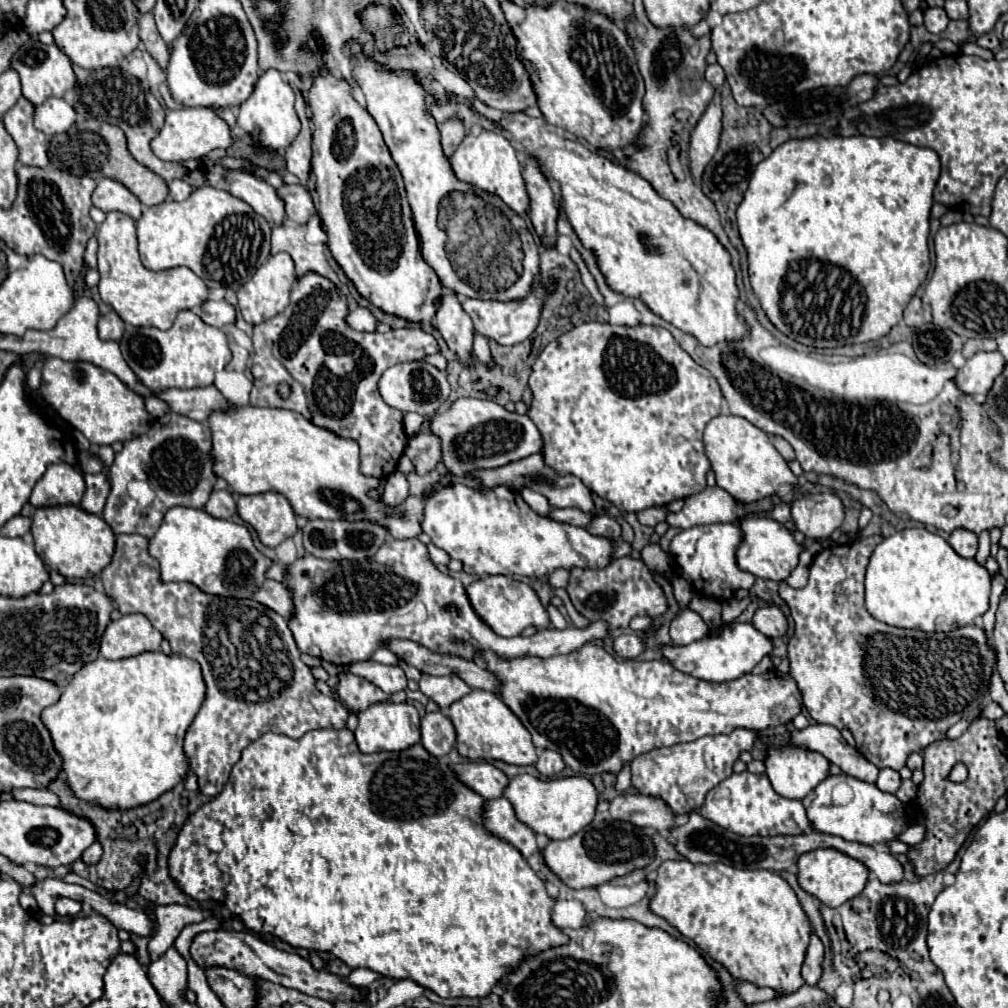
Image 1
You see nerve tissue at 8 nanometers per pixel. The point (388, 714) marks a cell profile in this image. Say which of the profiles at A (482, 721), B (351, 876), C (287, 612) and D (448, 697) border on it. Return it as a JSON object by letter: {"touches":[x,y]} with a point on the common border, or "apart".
{"A":"apart","B":{"touches":[381,750]},"C":"apart","D":"apart"}

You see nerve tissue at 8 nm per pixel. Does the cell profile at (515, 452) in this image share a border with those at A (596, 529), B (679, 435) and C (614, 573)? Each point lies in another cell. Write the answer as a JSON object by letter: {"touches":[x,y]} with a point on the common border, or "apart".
{"A":"apart","B":{"touches":[538,431]},"C":"apart"}

